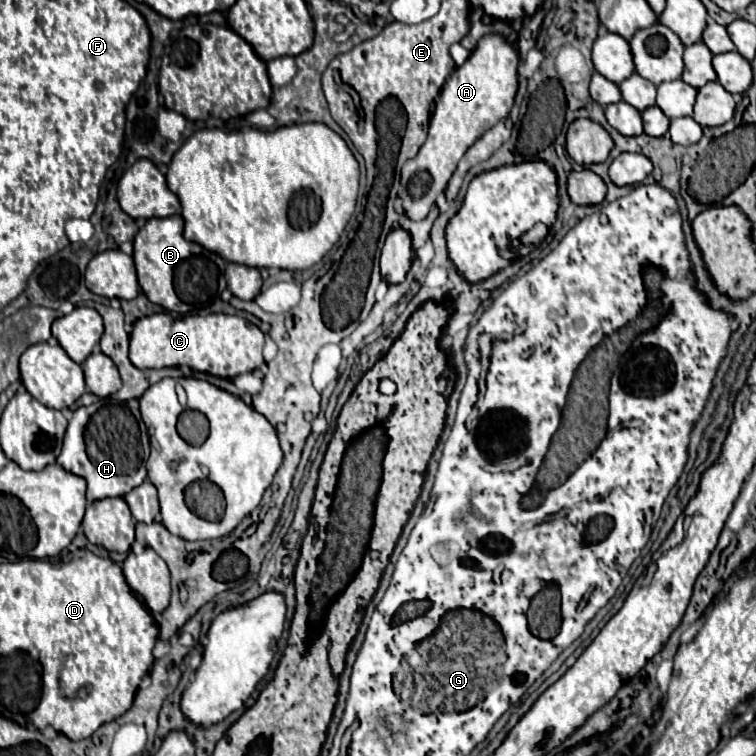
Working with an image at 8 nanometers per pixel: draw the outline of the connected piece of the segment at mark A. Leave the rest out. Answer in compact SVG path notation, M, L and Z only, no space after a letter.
M489 33L483 39L479 39L469 59L463 65L459 65L445 81L431 117L429 137L419 149L417 157L409 159L401 171L401 197L405 201L403 207L413 221L427 217L427 213L435 205L435 197L447 187L447 181L457 169L457 163L463 157L463 153L487 129L491 129L497 121L509 115L517 93L517 63L517 49L511 43L507 43L503 35Z

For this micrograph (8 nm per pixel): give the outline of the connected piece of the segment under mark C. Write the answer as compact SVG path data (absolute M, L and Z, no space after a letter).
M155 313L135 321L129 340L129 359L139 369L161 369L187 365L195 371L233 379L259 369L263 361L265 335L259 327L238 315L224 313L186 314L176 319L169 313Z

